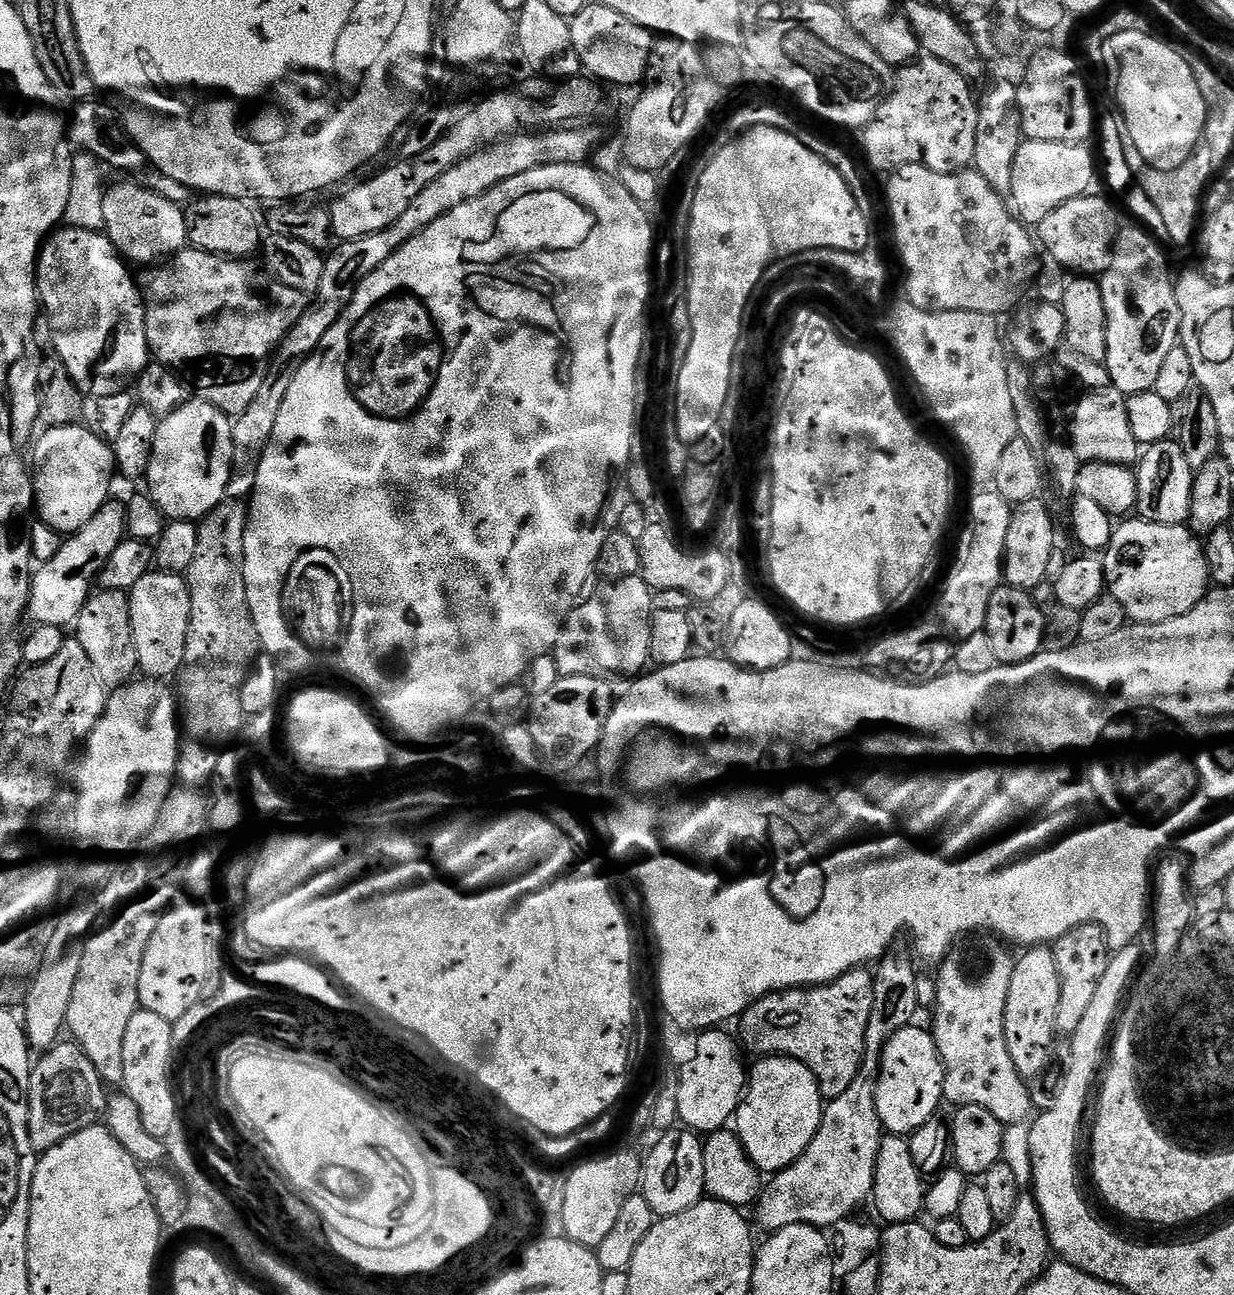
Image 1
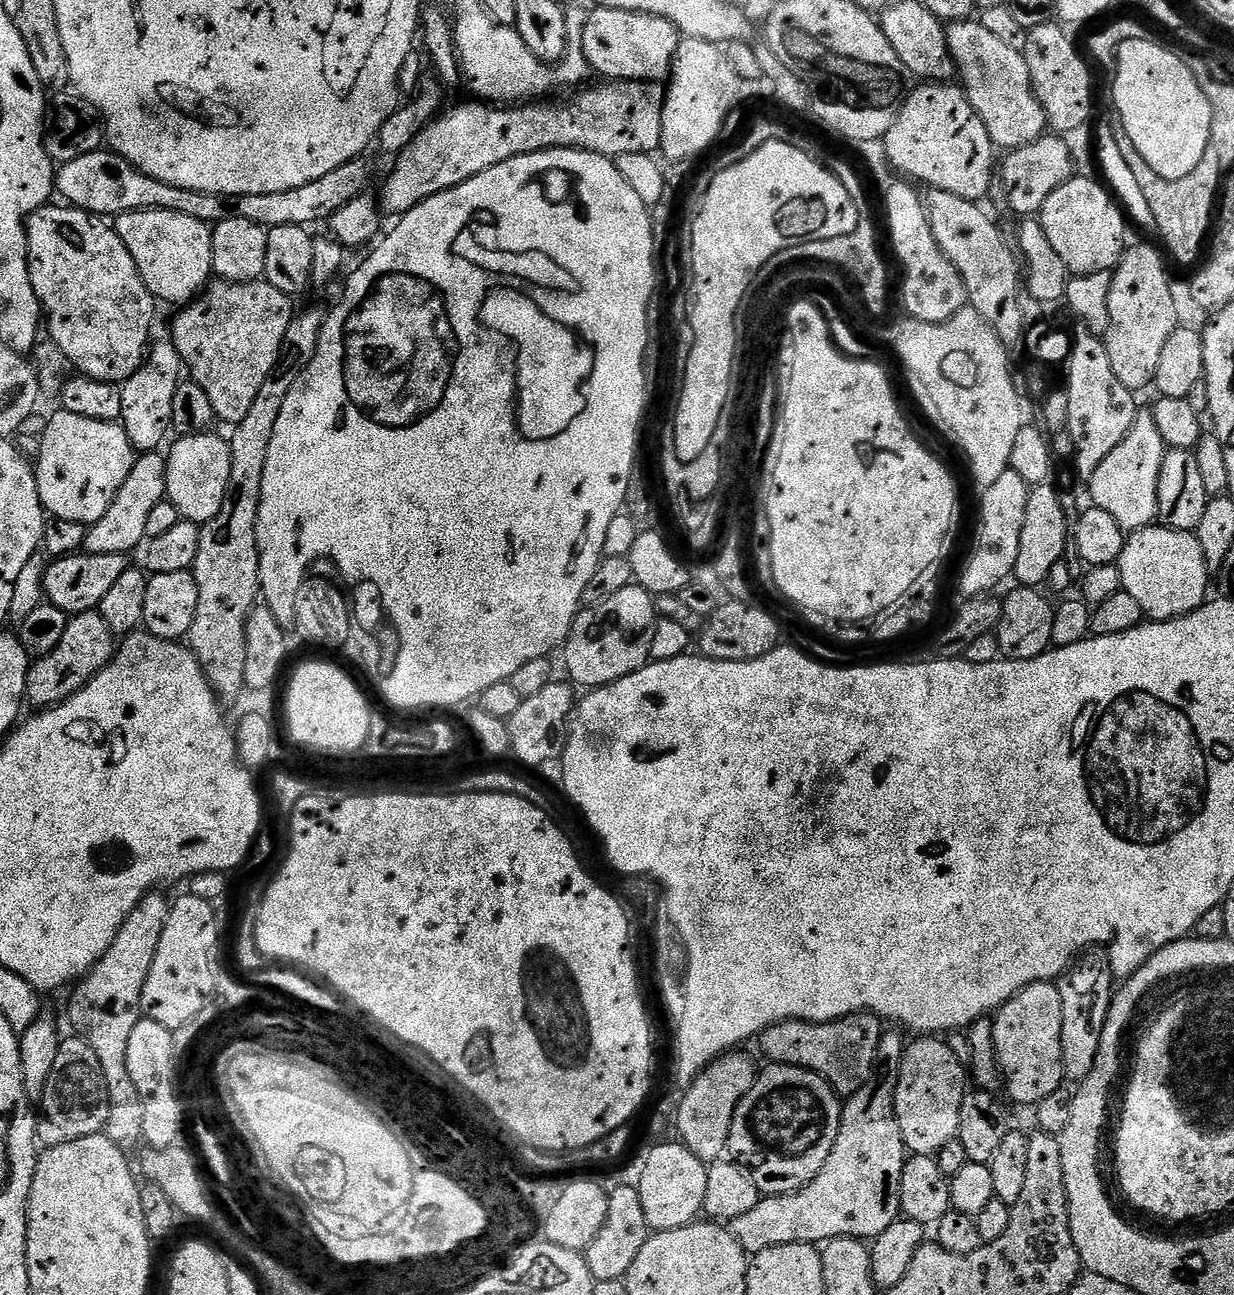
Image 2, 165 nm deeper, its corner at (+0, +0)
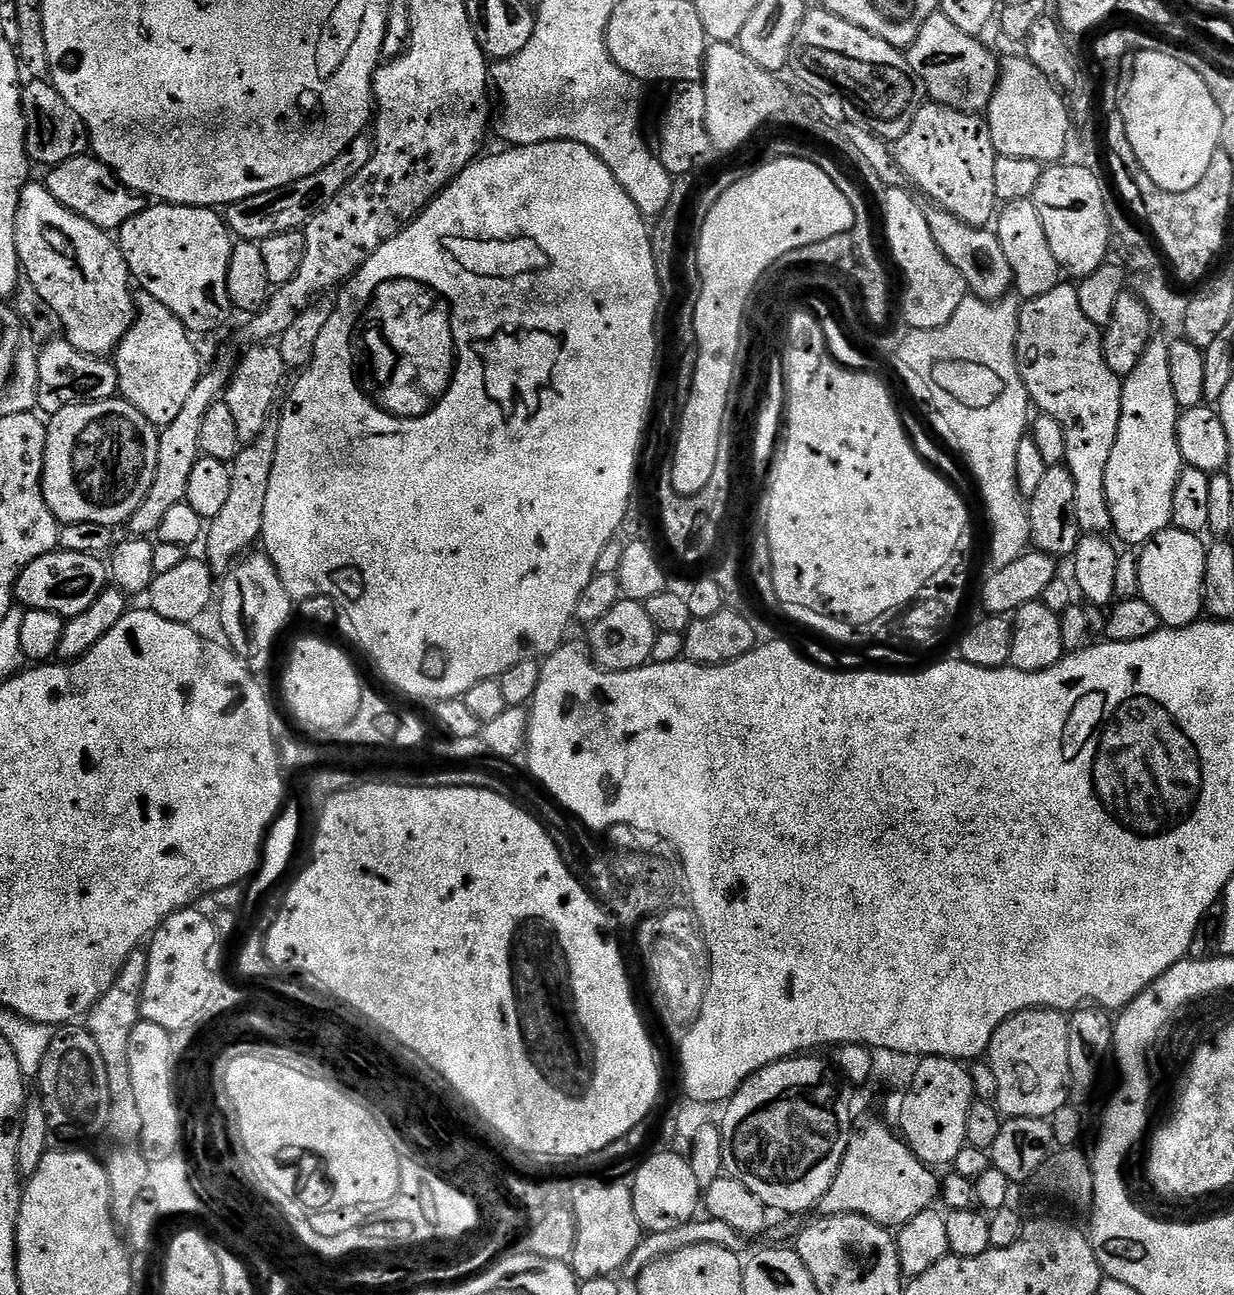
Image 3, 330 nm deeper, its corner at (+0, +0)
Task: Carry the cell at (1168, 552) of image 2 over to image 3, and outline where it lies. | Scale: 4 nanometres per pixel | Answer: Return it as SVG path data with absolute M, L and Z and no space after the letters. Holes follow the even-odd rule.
M1169 526L1139 549L1136 569L1138 596L1156 611L1163 627L1186 628L1201 619L1208 548L1200 539L1195 532Z

